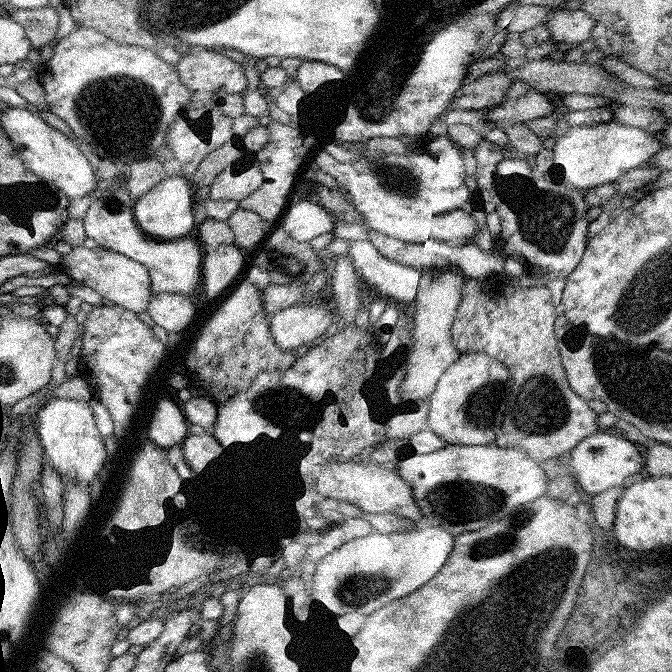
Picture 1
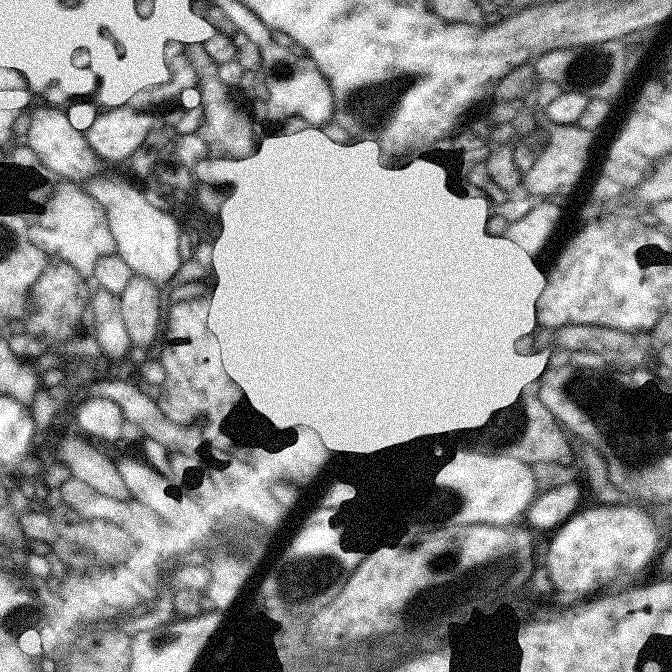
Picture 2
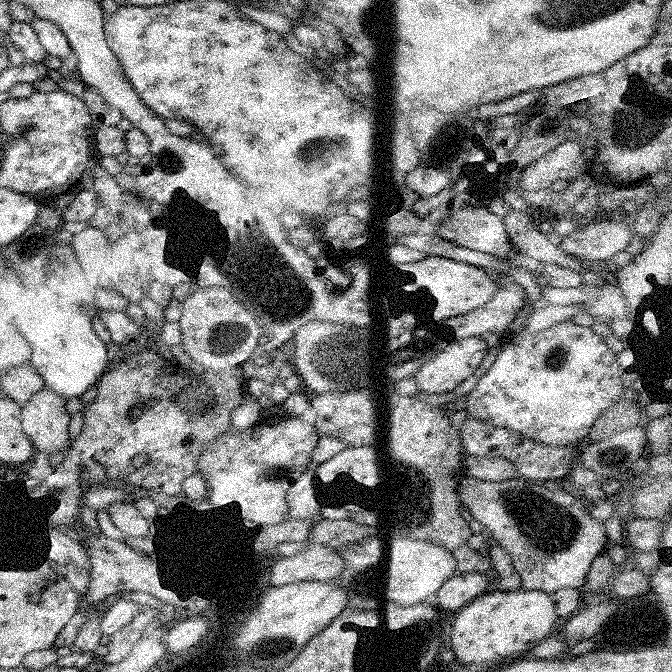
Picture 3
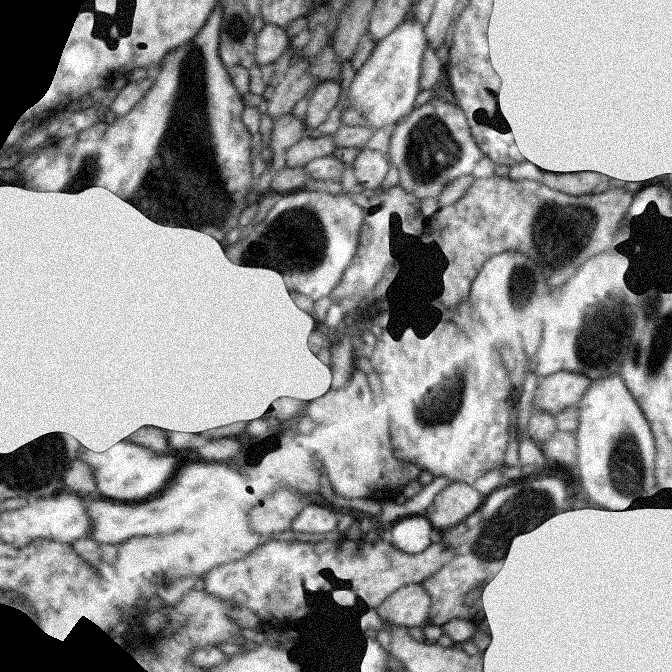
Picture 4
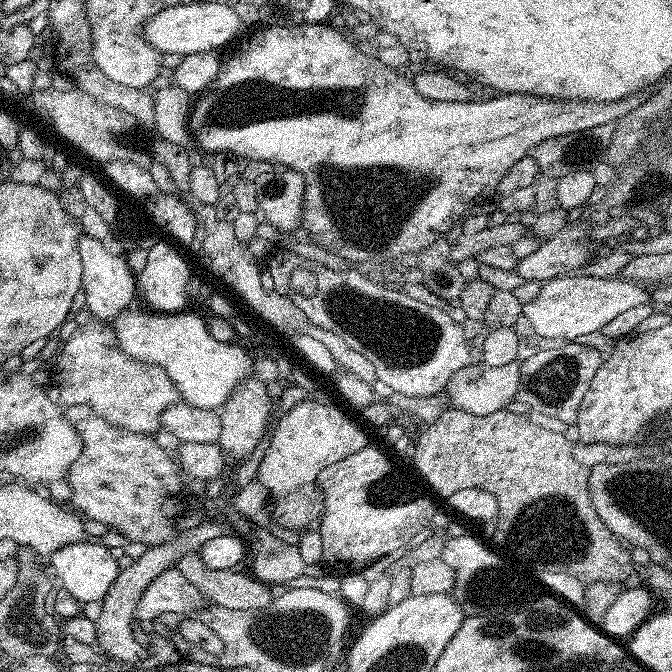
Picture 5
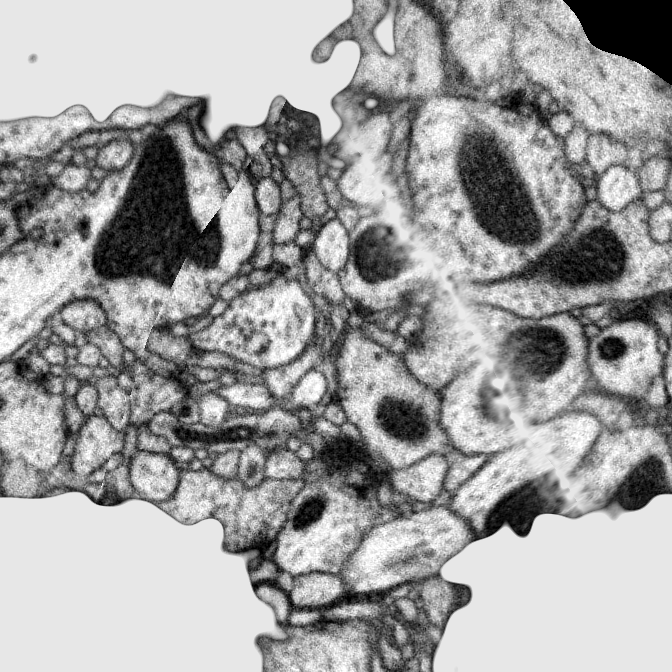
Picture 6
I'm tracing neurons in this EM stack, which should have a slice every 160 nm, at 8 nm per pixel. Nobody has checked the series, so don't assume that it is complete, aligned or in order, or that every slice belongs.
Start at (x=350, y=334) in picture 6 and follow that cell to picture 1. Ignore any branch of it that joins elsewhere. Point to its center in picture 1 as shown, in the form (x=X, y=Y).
(x=438, y=299)

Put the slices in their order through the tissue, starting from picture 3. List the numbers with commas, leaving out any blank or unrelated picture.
3, 2, 5, 4, 1, 6

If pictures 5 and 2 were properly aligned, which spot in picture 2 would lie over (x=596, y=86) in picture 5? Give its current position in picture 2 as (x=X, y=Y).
(x=590, y=7)

